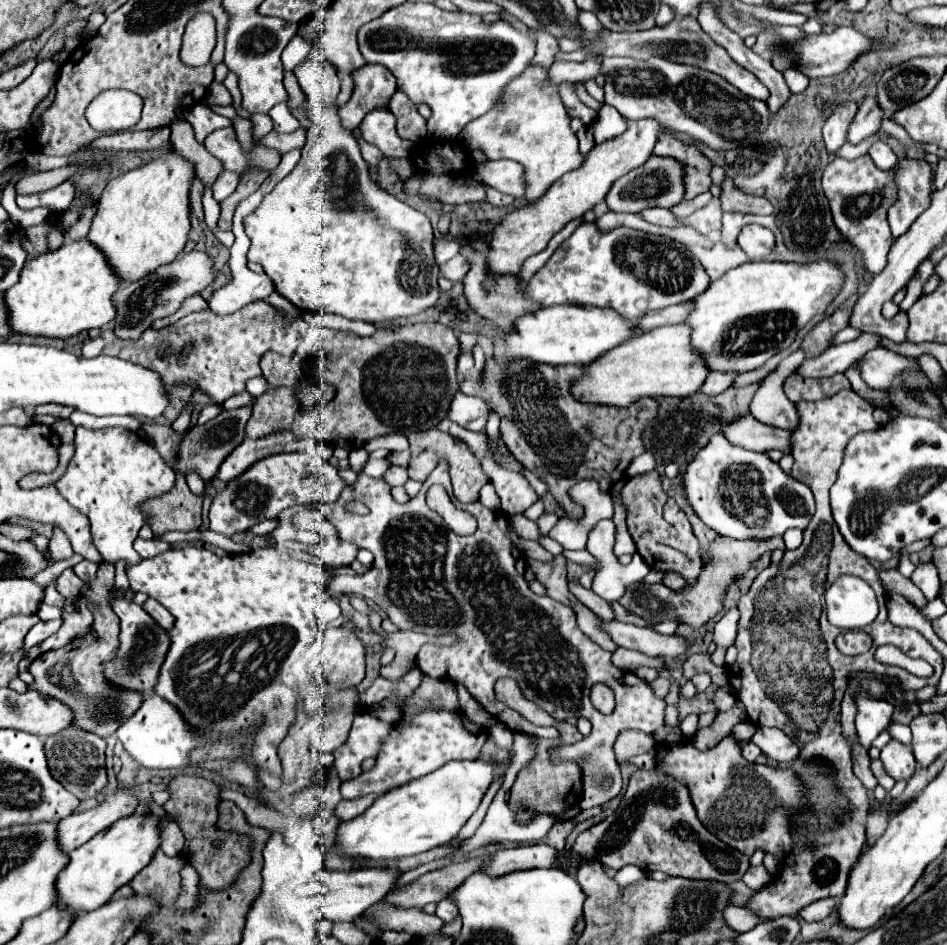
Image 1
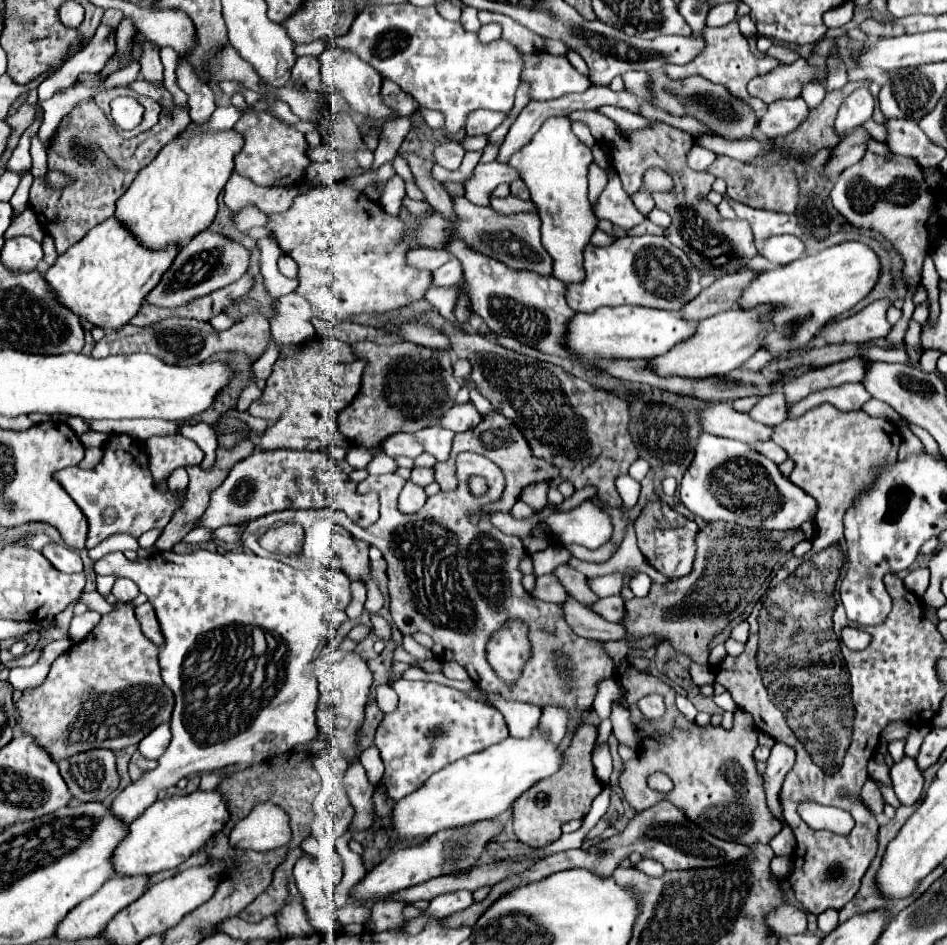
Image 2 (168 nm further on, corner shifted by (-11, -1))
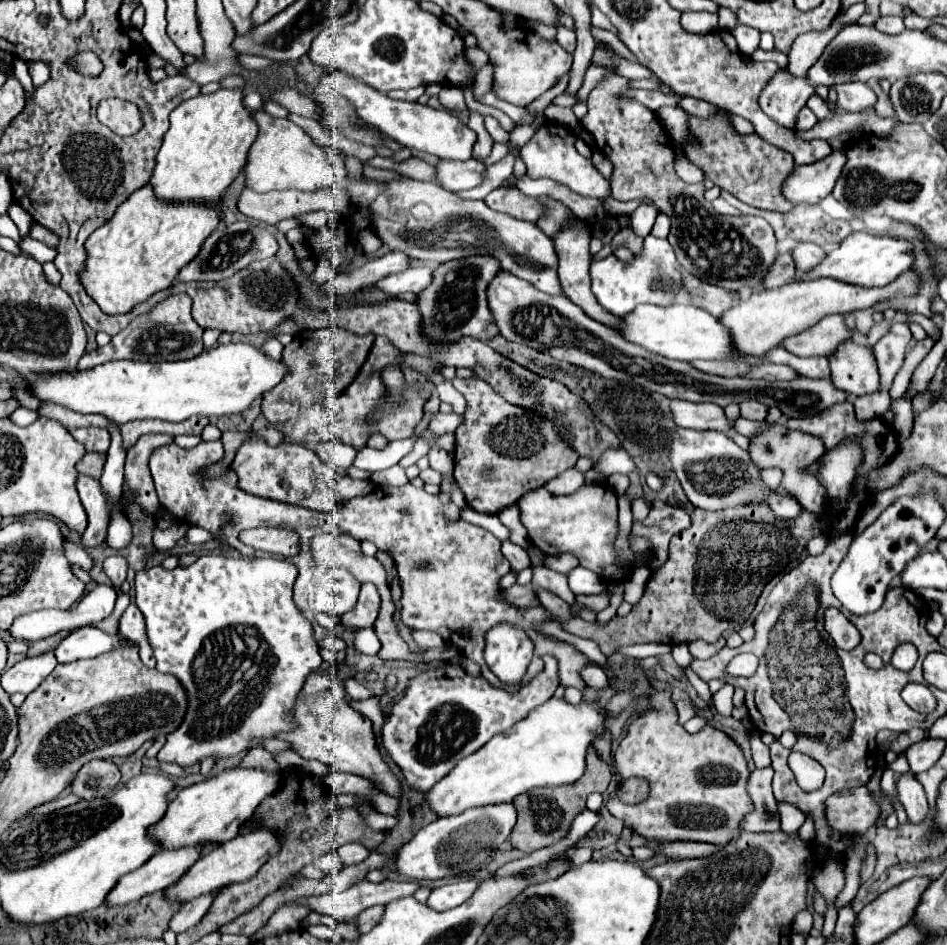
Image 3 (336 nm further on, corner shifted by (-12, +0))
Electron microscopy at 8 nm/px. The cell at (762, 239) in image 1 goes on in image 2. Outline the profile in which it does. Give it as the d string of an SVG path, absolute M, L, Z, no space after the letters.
M769 236L759 250L761 256L765 256L773 266L785 266L793 260L797 260L805 252L803 242L797 236Z

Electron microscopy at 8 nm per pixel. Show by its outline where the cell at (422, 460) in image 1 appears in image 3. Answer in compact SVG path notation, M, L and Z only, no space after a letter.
M456 377L452 385L468 401L464 423L456 429L454 449L454 477L466 495L468 507L490 515L500 513L504 507L514 505L524 493L542 487L570 465L576 465L576 451L572 451L560 431L552 427L552 419L544 419L542 415L524 411L520 405L508 403L482 379Z

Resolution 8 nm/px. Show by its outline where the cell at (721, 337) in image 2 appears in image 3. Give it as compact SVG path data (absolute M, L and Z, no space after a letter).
M906 271L900 277L896 277L892 283L888 283L886 287L872 287L872 289L856 287L850 283L840 283L828 277L820 277L812 281L794 281L778 289L754 291L750 297L742 299L736 307L732 307L732 311L726 311L720 323L732 331L734 345L738 351L742 351L744 355L760 357L768 353L770 349L778 347L780 341L786 339L788 335L806 331L808 327L816 325L826 315L834 315L834 313L844 315L844 313L852 313L858 309L868 309L868 307L874 307L876 303L890 301L898 295L904 295L904 297L916 295L918 289L920 289L920 279L916 271Z

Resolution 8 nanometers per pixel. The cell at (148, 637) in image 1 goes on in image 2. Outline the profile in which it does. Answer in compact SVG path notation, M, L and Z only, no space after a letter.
M117 578L115 584L113 584L113 590L111 594L117 598L117 602L123 602L123 604L129 604L131 600L137 598L139 594L139 588L133 580L127 580L127 578Z

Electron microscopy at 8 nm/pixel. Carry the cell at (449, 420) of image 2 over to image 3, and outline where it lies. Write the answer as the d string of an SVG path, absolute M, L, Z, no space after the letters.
M438 413L436 417L432 417L428 429L436 435L444 435L444 433L452 433L456 431L456 427L462 423L464 419L456 413Z

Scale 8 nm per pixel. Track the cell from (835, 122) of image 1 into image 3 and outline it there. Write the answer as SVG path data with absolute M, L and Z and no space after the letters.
M844 83L834 87L838 93L838 105L844 111L862 111L876 103L874 91L866 83Z

